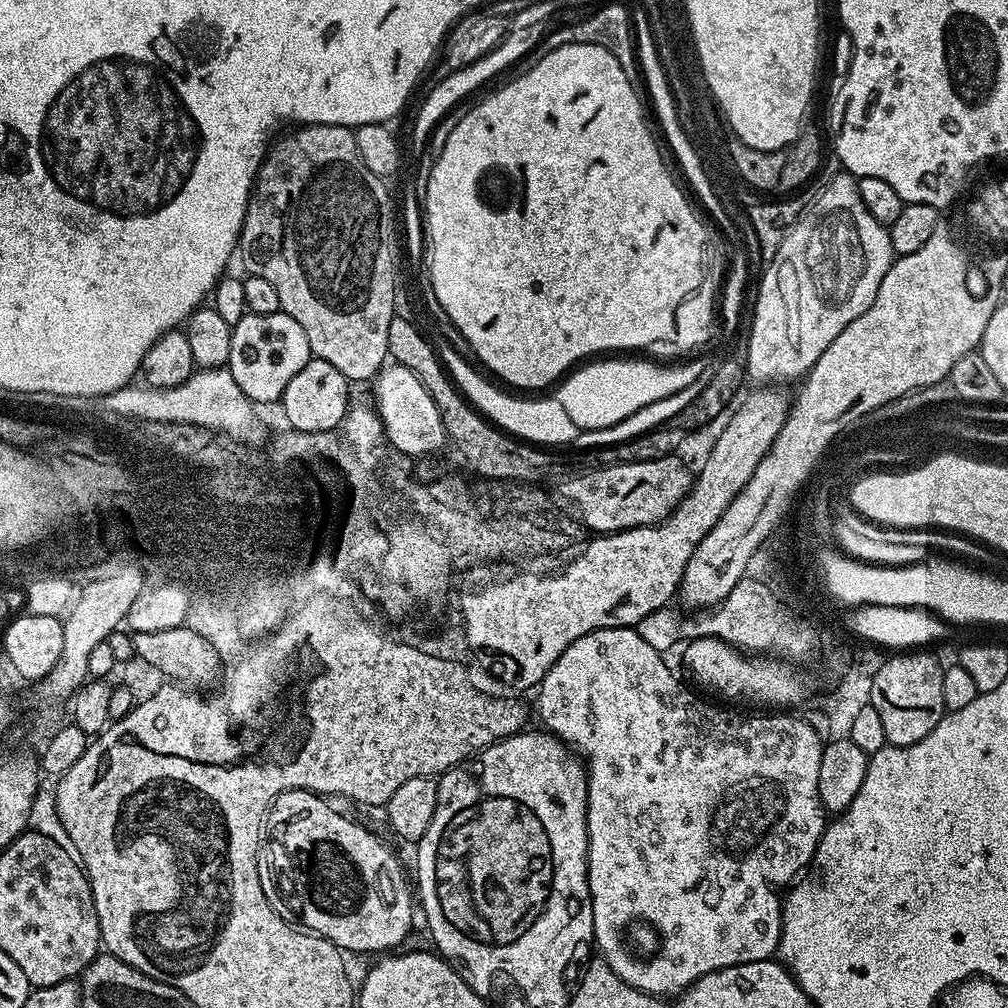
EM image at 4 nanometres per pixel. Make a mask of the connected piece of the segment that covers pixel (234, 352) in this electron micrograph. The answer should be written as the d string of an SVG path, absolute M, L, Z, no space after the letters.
M278 311L274 314L248 312L237 324L232 325L230 358L226 367L234 382L238 382L242 394L246 394L246 398L251 400L253 405L272 404L275 400L277 403L283 397L286 386L290 386L290 378L294 378L294 374L298 374L298 370L302 370L302 366L306 366L306 362L311 359L313 354L310 342L306 342L302 326L298 326L298 322L294 322L294 318L290 318L284 312Z

